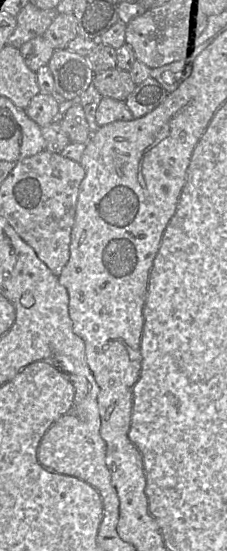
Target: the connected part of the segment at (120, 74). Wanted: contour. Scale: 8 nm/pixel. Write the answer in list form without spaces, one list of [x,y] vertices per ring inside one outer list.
[[[119,68],[96,73],[93,85],[103,98],[108,97],[123,102],[136,87],[129,72]]]

